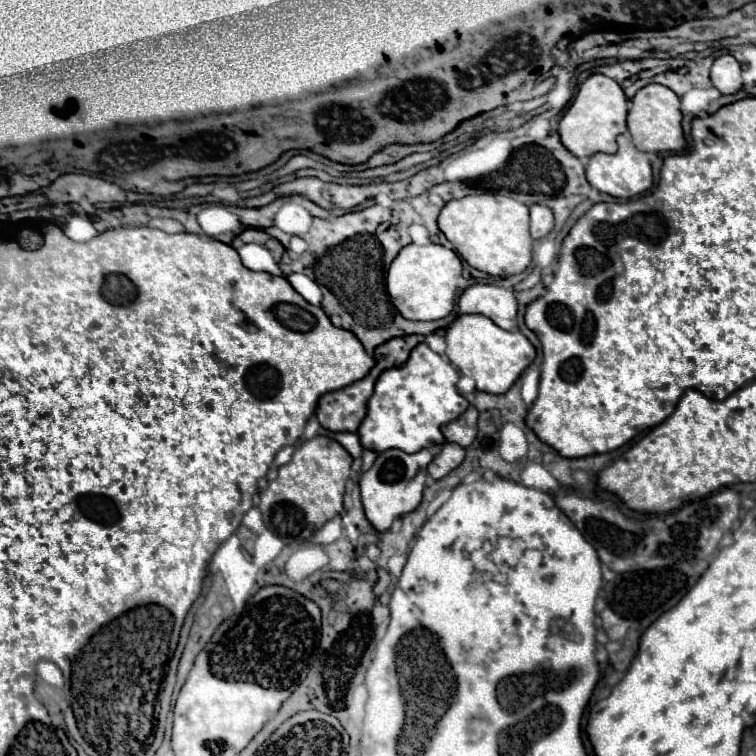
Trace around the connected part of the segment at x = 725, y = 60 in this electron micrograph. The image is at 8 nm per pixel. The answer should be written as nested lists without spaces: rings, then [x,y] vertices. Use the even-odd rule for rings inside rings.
[[[731,54],[719,56],[711,66],[711,82],[721,94],[739,92],[743,88],[739,62]]]

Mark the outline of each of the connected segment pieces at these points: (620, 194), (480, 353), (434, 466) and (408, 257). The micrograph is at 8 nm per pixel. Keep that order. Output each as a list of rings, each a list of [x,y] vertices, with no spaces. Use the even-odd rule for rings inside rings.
[[[621,134],[617,138],[619,150],[615,154],[593,154],[587,164],[587,182],[595,186],[599,192],[611,194],[615,198],[633,198],[653,186],[653,174],[651,164],[645,152],[639,152],[629,134]]]
[[[461,314],[445,334],[447,342],[447,358],[453,366],[463,374],[475,380],[475,386],[489,394],[503,394],[507,392],[513,382],[521,376],[521,372],[533,362],[535,348],[533,344],[519,332],[507,332],[487,316],[481,314]]]
[[[443,444],[443,450],[433,458],[427,466],[427,472],[433,480],[441,480],[449,472],[453,472],[465,458],[465,450],[459,444]]]
[[[407,244],[397,258],[391,262],[387,274],[387,290],[393,300],[393,306],[407,320],[441,320],[451,314],[457,296],[457,278],[461,276],[461,260],[457,252],[427,244]]]

